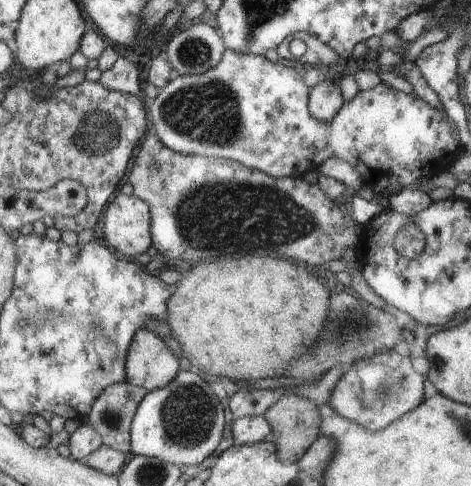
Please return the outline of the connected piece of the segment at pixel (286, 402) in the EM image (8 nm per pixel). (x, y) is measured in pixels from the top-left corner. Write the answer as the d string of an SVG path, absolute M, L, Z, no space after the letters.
M287 394L282 395L266 409L263 415L272 427L269 439L274 443L277 457L282 461L298 461L321 434L321 414L316 405L312 399Z

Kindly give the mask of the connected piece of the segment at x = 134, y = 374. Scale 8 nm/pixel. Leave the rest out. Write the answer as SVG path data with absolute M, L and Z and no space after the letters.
M146 328L138 329L132 337L125 360L126 382L142 387L147 391L153 391L170 384L178 374L178 371L180 371L178 367L180 361L174 353L176 351L170 349L164 343L162 337L152 330Z

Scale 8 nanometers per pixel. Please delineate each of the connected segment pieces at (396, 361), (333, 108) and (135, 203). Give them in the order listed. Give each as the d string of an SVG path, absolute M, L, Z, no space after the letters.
M395 349L379 350L351 364L331 390L329 404L340 416L364 428L384 430L391 422L422 404L425 379L412 367L410 357L402 356Z
M326 78L310 89L308 98L310 114L322 122L330 122L345 101L339 85Z
M118 194L103 215L106 242L117 254L134 258L151 245L149 206L134 195Z

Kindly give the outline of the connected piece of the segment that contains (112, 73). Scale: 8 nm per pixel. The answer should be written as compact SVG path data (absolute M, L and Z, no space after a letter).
M119 57L112 68L101 72L99 83L113 91L144 97L140 94L140 69L124 57Z

